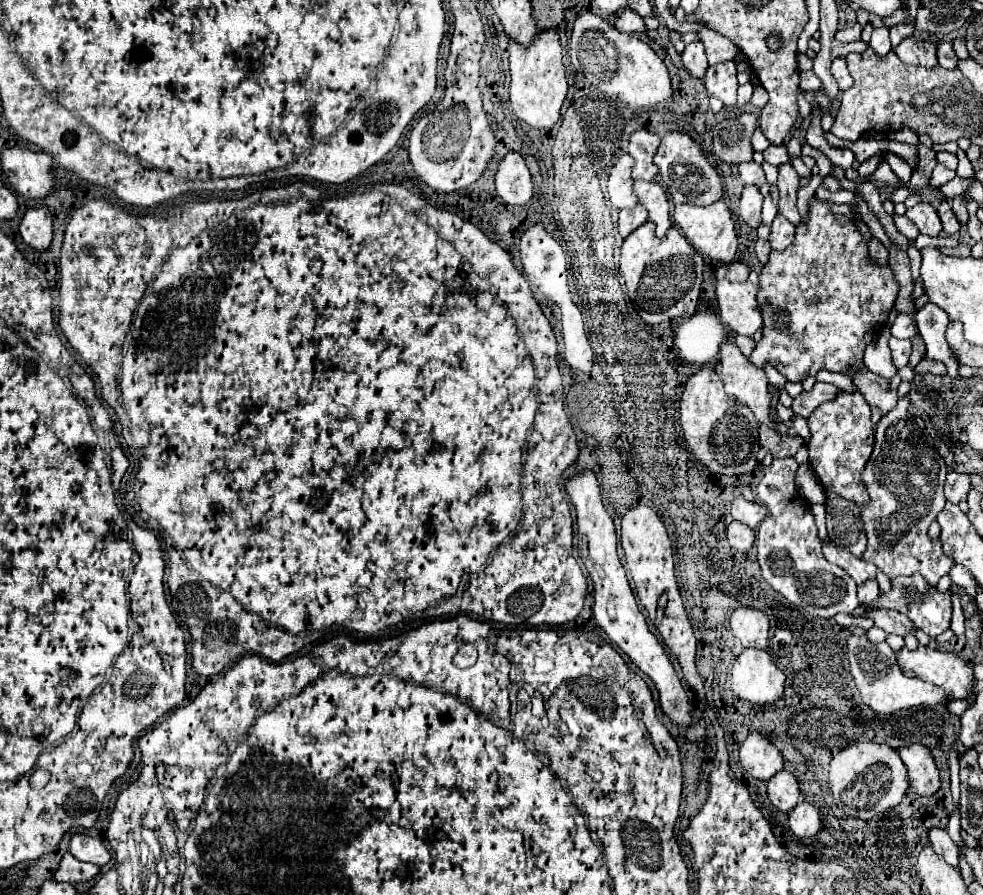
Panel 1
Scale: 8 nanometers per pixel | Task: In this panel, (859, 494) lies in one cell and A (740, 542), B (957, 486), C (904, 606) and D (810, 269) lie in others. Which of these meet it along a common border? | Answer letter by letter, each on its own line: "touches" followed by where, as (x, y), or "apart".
A: apart
B: apart
C: apart
D: touches (864, 395)

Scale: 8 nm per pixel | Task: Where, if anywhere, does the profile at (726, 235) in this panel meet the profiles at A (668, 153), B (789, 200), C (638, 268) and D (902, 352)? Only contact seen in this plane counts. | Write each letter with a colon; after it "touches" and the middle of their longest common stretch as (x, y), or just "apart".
A: touches (699, 205)
B: apart
C: touches (689, 242)
D: apart

